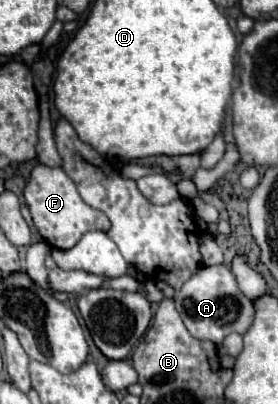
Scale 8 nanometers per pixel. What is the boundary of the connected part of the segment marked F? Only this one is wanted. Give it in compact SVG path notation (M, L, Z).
M40 163L34 165L30 179L24 187L24 199L30 209L36 233L42 239L46 239L48 245L52 245L54 249L74 247L80 241L80 237L88 231L108 231L110 229L108 217L102 211L82 201L76 189L76 183L64 173L62 167L46 167Z

